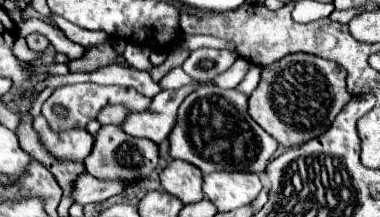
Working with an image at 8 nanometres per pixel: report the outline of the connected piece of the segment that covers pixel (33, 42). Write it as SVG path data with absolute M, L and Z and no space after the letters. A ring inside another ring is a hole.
M33 33L33 35L27 35L27 45L35 51L45 51L49 47L49 39L45 39L39 33Z

